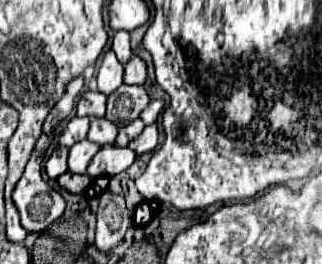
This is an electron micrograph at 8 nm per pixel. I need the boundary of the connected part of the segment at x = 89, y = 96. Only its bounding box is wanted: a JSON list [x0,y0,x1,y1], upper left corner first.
[77,91,107,117]

